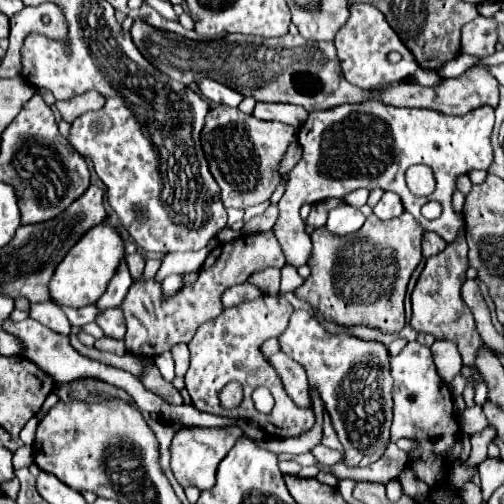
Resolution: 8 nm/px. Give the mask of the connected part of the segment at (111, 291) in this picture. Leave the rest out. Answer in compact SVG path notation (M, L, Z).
M121 262L119 270L117 270L117 276L113 276L113 282L109 284L107 292L105 292L103 298L97 302L97 310L103 312L103 310L109 310L109 308L119 308L121 302L125 300L127 290L129 290L131 284L133 284L133 280L131 280L131 276L129 276L127 264Z

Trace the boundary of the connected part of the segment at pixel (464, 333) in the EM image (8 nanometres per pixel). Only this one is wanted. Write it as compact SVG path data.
M463 234L453 244L449 244L441 254L427 258L427 264L411 294L411 302L413 302L411 326L417 332L427 332L439 340L455 342L459 348L459 354L463 358L463 364L475 366L475 358L477 358L479 348L483 346L483 340L475 328L475 320L473 320L469 306L461 298L461 286L467 280L467 276L465 276L467 268L469 268L467 242L465 242Z

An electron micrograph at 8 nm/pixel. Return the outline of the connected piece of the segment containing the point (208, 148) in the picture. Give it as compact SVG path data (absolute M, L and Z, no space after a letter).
M211 108L201 130L201 146L209 162L209 170L221 188L221 200L225 208L249 208L269 200L281 182L277 166L287 146L295 138L293 126L281 122L261 122L243 114L239 108Z

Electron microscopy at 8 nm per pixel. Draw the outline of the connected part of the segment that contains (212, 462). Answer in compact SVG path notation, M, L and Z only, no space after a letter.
M235 426L227 428L191 428L191 430L179 430L171 444L171 468L177 478L177 482L187 486L197 486L199 490L209 490L215 484L215 474L219 462L227 456L227 452L233 448L233 444L243 436L243 432Z

